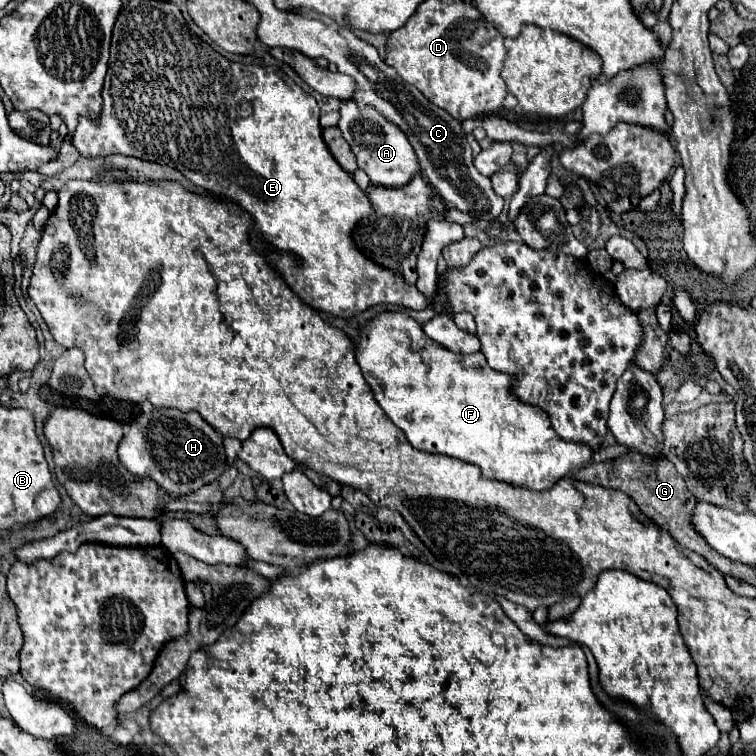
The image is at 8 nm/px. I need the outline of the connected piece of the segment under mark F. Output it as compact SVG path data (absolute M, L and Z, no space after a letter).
M383 312L371 318L365 326L361 326L361 336L353 344L357 364L361 366L377 404L389 420L405 432L407 440L417 450L453 456L479 466L483 476L531 490L547 490L569 470L581 468L591 460L593 450L589 446L573 444L555 436L547 414L541 412L541 408L523 404L509 394L513 376L495 372L481 352L463 356L447 352L447 348L439 348L439 344L427 338L421 326L403 312Z

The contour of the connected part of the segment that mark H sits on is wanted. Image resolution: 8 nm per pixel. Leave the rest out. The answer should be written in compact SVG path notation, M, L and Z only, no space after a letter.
M157 408L141 414L119 444L123 466L139 476L155 480L171 496L183 496L215 482L227 468L223 436L211 428L197 412L181 412L177 408Z

